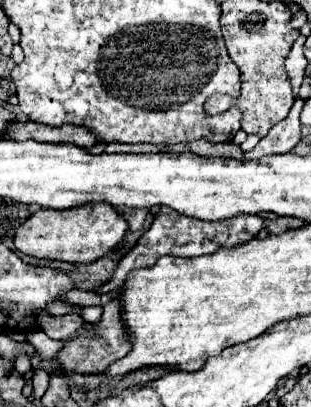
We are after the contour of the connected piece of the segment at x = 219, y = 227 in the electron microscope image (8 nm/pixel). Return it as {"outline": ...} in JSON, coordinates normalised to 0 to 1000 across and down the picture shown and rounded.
{"outline":[[[518,511],[511,526],[498,531],[486,560],[447,585],[434,609],[383,644],[363,683],[338,703],[325,703],[312,717],[325,722],[325,717],[376,713],[383,703],[395,703],[402,683],[428,663],[479,658],[531,624],[550,624],[550,629],[653,629],[653,624],[678,624],[678,619],[691,619],[711,604],[736,604],[743,609],[756,600],[807,590],[839,560],[846,560],[846,536],[833,536],[833,531],[749,531],[749,536],[730,536],[730,541],[666,545],[666,541],[588,531],[582,521],[563,521],[556,511]]]}

